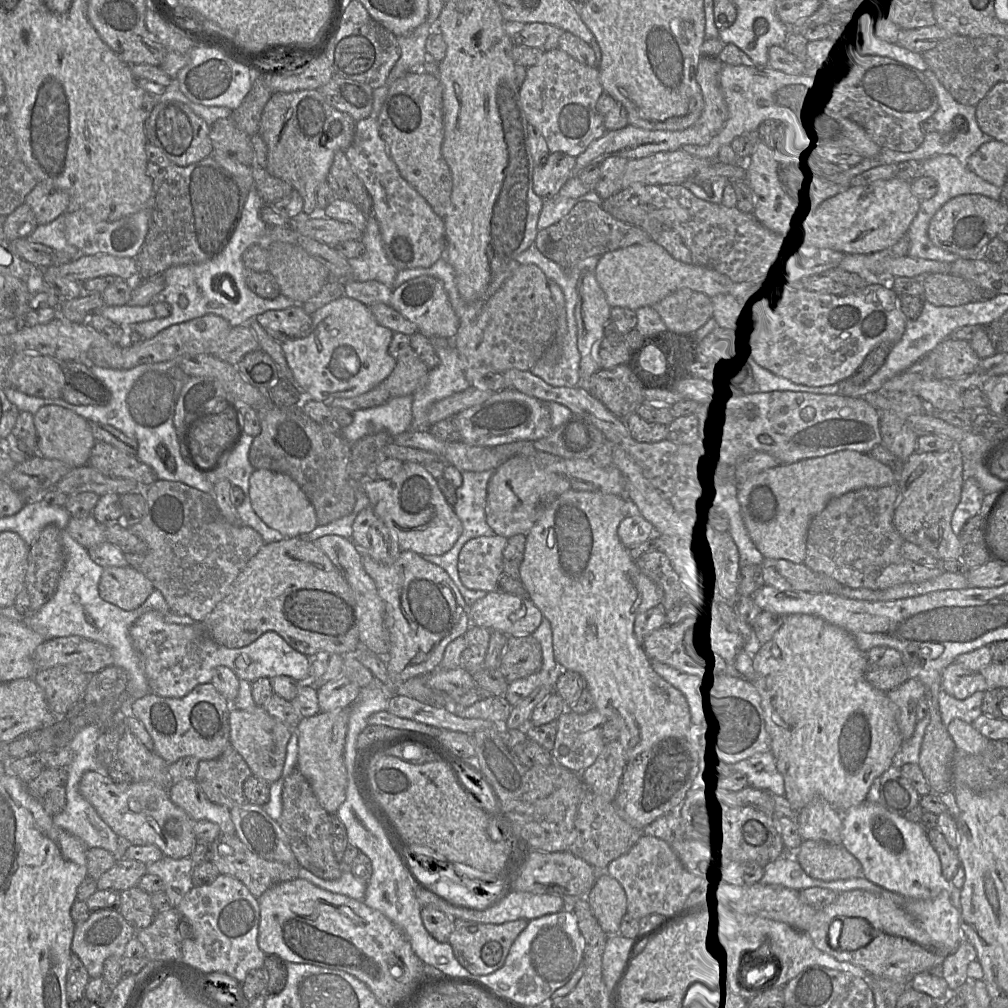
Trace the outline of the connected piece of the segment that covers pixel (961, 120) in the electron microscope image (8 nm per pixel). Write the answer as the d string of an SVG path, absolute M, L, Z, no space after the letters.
M928 67L924 71L924 75L932 85L938 102L938 108L931 117L934 122L934 131L924 133L923 142L916 149L910 152L894 151L889 148L882 147L880 152L874 158L863 158L860 163L855 165L858 170L857 175L876 166L885 164L897 165L901 162L910 160L924 161L936 155L952 155L957 157L961 163L966 165L966 160L982 144L993 139L984 134L978 127L975 120L974 106L964 105L957 102L938 80L934 72Z

